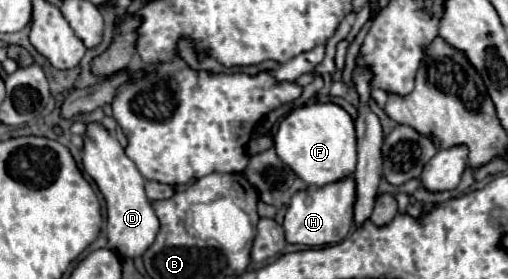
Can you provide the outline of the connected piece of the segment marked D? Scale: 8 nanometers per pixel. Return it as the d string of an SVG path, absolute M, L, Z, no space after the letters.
M97 121L87 123L87 131L83 135L83 169L97 183L107 203L109 249L123 257L143 255L159 231L159 219L145 195L143 175L125 155L125 149L119 145L119 141Z

